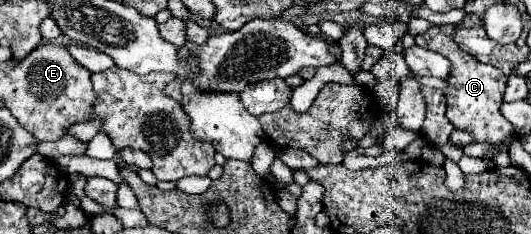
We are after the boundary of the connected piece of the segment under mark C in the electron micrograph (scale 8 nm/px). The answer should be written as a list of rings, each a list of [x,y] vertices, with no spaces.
[[[465,18],[461,24],[449,24],[449,26],[433,26],[425,34],[415,36],[417,46],[423,46],[427,50],[435,50],[451,60],[451,78],[453,90],[447,94],[447,118],[451,124],[455,124],[459,130],[467,130],[475,136],[477,142],[489,142],[497,146],[499,150],[507,150],[509,136],[513,134],[511,122],[503,118],[501,104],[503,104],[503,92],[507,86],[507,76],[499,72],[499,68],[493,68],[491,64],[481,64],[477,58],[473,58],[469,52],[461,50],[459,44],[455,44],[453,36],[457,28],[471,28],[475,22],[471,18]]]

